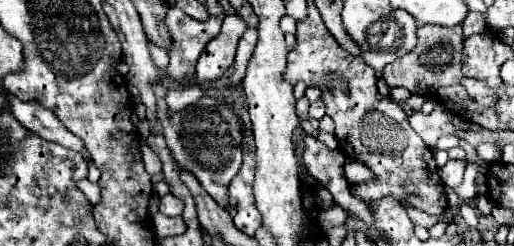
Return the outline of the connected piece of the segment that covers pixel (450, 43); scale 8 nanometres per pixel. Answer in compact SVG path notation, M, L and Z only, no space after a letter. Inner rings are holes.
M425 24L417 28L417 46L401 56L399 60L387 64L383 70L383 78L389 84L389 88L403 86L409 92L419 92L421 88L437 90L441 86L451 86L461 82L461 64L463 64L463 26L457 24L453 28L437 26L437 24Z

